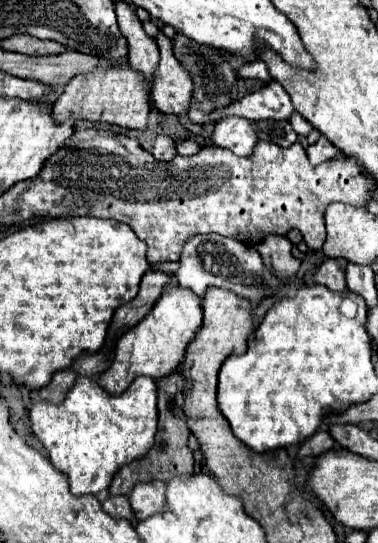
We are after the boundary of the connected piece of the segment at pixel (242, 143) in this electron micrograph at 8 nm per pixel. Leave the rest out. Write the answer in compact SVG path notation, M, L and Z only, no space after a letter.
M226 116L216 122L214 134L210 138L214 146L228 148L238 156L250 156L254 144L258 142L256 122L240 116Z

